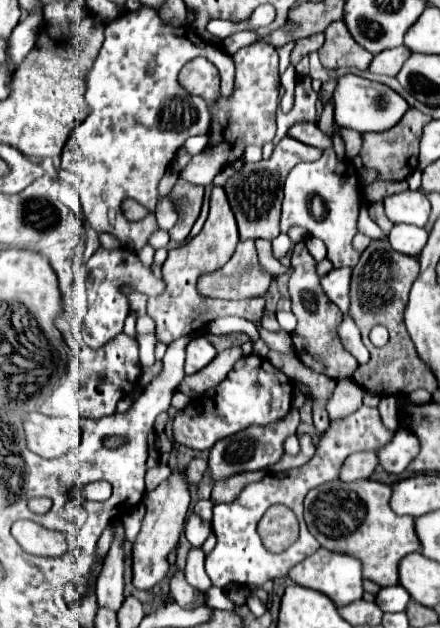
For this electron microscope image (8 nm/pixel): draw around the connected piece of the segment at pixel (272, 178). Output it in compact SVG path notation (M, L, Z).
M285 136L273 150L269 160L261 160L255 164L245 164L233 178L227 180L225 194L231 204L231 210L235 214L239 236L241 240L249 238L265 238L273 240L279 236L279 216L281 216L281 200L283 200L283 184L291 168L299 162L313 162L319 160L321 150L313 146L305 146L299 140L293 140L291 136Z

